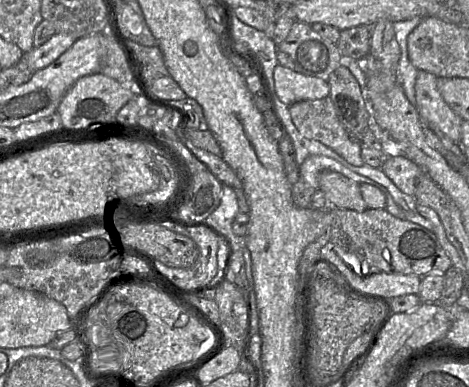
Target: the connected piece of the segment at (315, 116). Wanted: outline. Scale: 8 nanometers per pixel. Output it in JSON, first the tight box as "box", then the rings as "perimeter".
{"box":[289,97,364,166],"perimeter":[[[330,97],[293,103],[289,112],[304,137],[321,142],[355,166],[364,165],[361,143],[348,135]]]}

